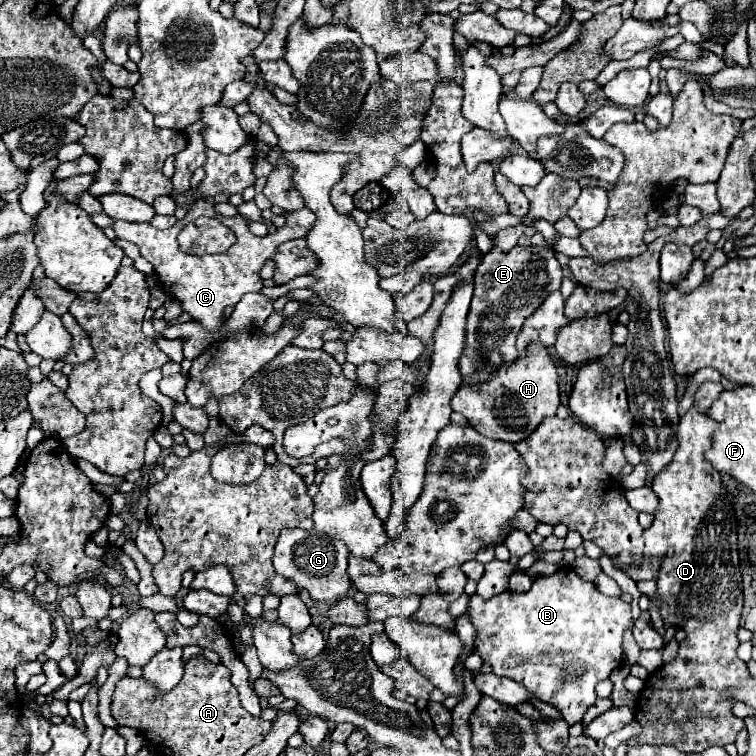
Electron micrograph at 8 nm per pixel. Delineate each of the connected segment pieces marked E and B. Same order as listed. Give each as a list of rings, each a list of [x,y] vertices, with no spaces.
[[[546,245],[540,247],[520,247],[504,253],[492,249],[482,257],[474,273],[474,297],[470,303],[468,323],[466,323],[466,345],[460,357],[462,381],[482,383],[490,373],[504,361],[514,361],[516,353],[516,335],[522,327],[524,317],[528,317],[554,289],[560,287],[562,267],[554,251]]]
[[[560,567],[550,577],[534,579],[532,589],[526,593],[504,591],[488,601],[472,595],[466,613],[478,629],[476,653],[492,665],[492,673],[522,683],[540,701],[554,705],[568,725],[582,721],[588,707],[596,701],[596,683],[608,679],[622,665],[622,635],[632,623],[630,603],[624,603],[620,597],[602,595],[594,583],[578,577],[572,567]]]

